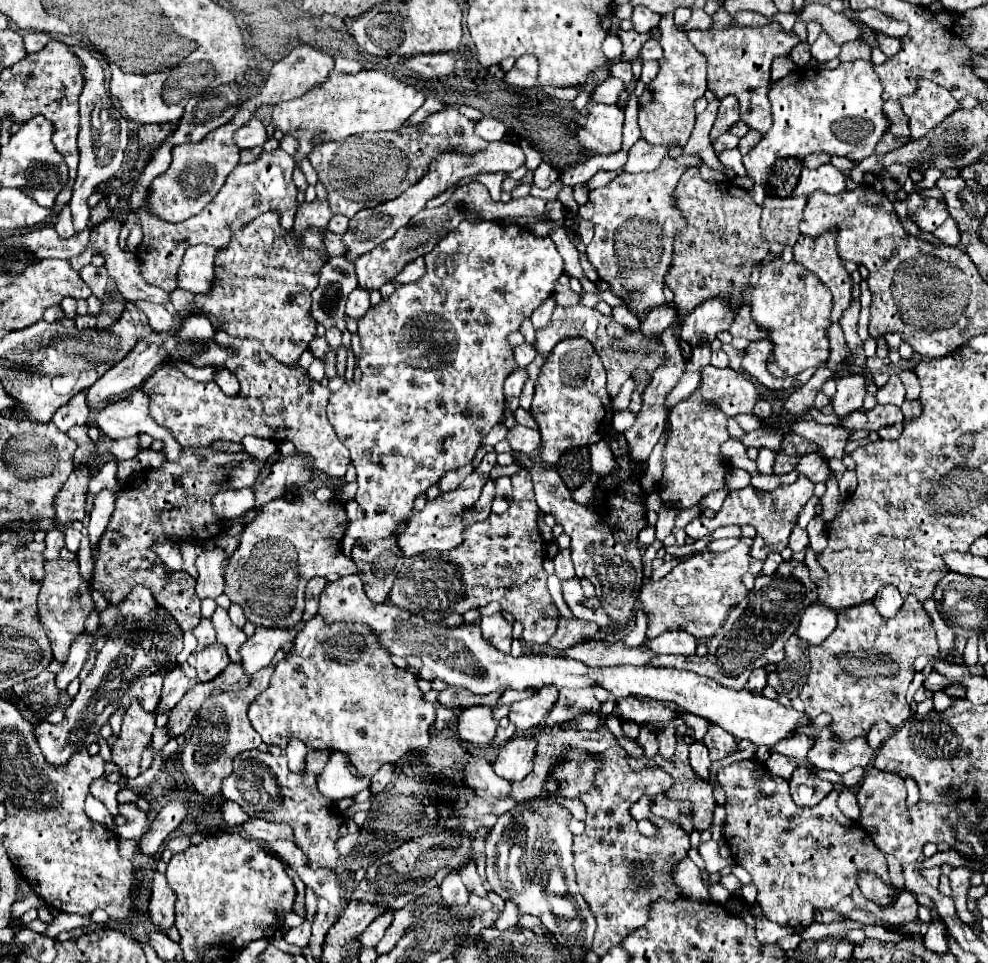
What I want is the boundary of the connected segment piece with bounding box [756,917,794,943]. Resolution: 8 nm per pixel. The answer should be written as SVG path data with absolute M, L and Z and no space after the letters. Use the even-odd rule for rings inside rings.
M766 917L756 919L756 937L760 939L760 943L774 943L776 939L786 937L790 933L794 933L794 931L792 929L784 929L784 927L768 921Z

